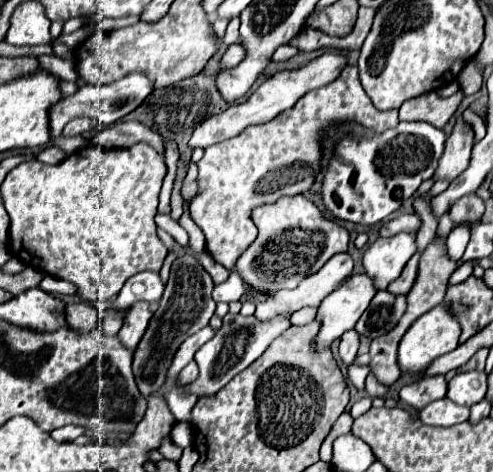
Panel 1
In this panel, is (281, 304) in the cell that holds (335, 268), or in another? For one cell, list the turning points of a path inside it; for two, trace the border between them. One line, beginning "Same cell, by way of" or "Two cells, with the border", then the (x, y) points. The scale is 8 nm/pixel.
Same cell, by way of (311, 287)

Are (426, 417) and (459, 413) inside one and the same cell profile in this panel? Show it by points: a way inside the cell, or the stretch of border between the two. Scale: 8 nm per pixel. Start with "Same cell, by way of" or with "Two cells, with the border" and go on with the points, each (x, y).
Same cell, by way of (448, 415)

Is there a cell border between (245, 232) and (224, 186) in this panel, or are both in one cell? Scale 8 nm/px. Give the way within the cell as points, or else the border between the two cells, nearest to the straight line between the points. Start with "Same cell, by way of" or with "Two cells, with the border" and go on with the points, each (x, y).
Same cell, by way of (244, 205)

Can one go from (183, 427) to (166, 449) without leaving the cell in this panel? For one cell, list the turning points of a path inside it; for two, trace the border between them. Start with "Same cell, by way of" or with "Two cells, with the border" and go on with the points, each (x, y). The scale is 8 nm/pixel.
Two cells, with the border (170, 434), (171, 438), (173, 439), (173, 442), (177, 444), (178, 447), (181, 447), (183, 449)

